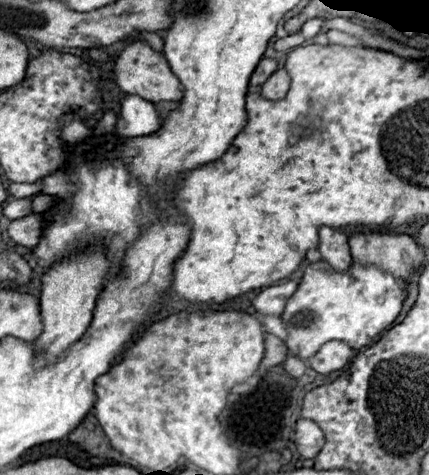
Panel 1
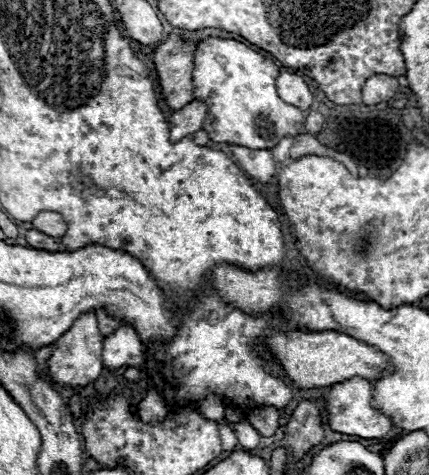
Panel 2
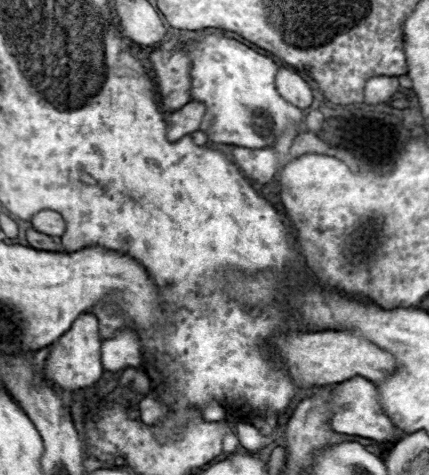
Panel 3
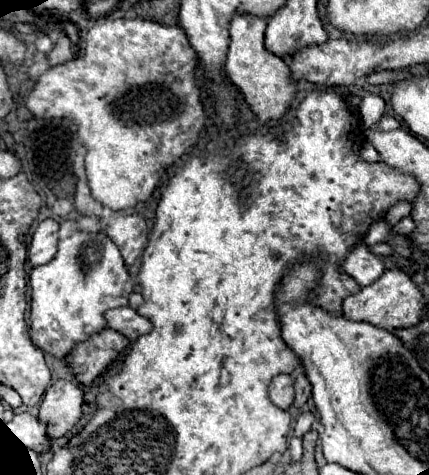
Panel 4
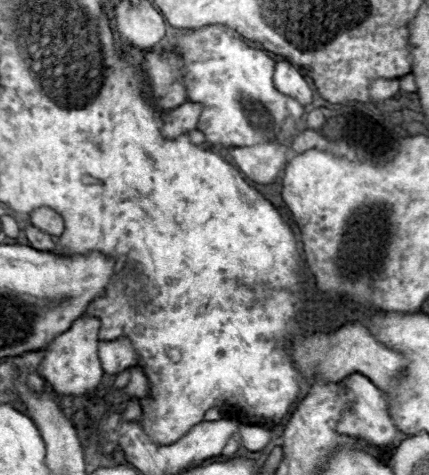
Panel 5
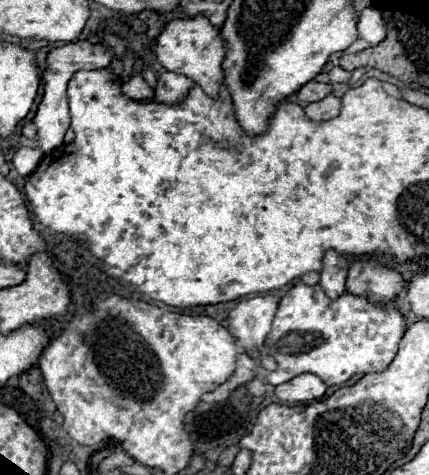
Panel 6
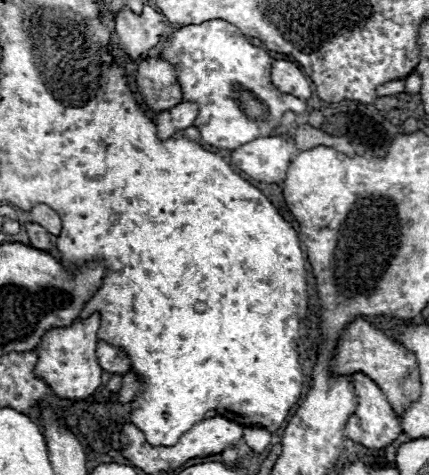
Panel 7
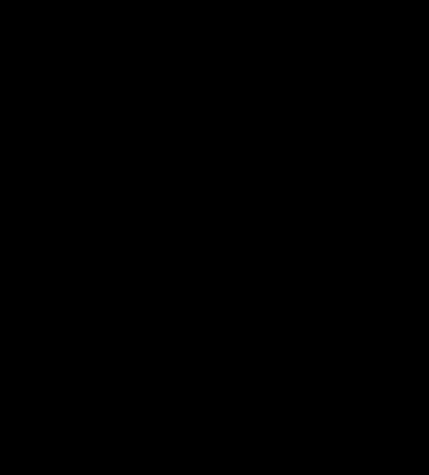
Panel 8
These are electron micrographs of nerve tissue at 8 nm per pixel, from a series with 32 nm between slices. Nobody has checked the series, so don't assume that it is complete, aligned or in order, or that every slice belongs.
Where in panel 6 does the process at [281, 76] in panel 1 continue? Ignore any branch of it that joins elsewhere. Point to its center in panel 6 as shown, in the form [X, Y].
[328, 107]

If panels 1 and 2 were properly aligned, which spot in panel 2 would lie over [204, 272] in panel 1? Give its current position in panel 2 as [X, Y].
[250, 237]

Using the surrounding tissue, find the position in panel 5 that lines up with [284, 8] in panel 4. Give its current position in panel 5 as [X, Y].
[382, 409]

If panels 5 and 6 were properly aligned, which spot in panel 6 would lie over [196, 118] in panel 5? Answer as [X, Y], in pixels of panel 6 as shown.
[324, 289]

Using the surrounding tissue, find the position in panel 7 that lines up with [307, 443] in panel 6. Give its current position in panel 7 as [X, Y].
[333, 46]

